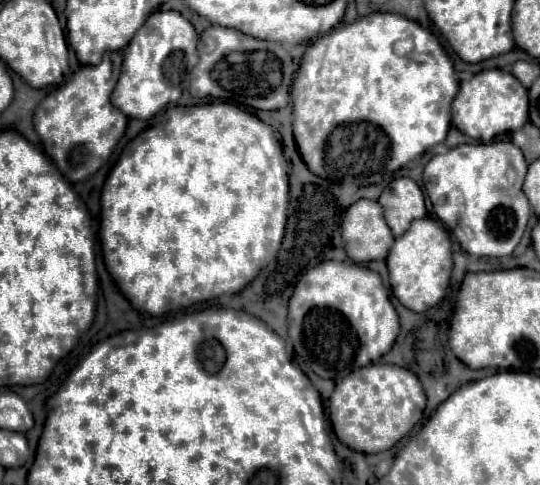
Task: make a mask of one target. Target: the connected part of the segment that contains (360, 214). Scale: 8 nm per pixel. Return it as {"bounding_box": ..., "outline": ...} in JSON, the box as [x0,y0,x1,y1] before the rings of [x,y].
{"bounding_box":[341,198,393,262],"outline":[[[361,198],[355,204],[351,204],[345,212],[343,224],[341,224],[341,236],[343,244],[347,244],[345,252],[353,262],[369,262],[369,260],[383,260],[393,244],[393,234],[383,218],[383,208],[377,200]]]}

